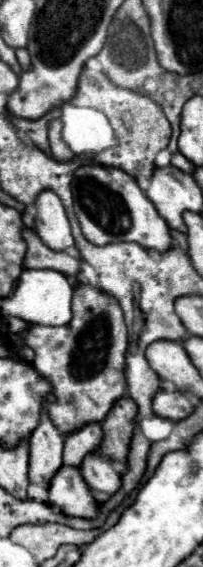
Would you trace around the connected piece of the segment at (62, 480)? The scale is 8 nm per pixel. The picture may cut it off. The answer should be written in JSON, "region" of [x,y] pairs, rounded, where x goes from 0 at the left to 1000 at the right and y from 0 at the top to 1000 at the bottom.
{"region":[[[310,822],[251,847],[241,882],[281,896],[300,896],[330,910],[369,914],[478,914],[488,889],[419,854],[399,832],[350,822]]]}

